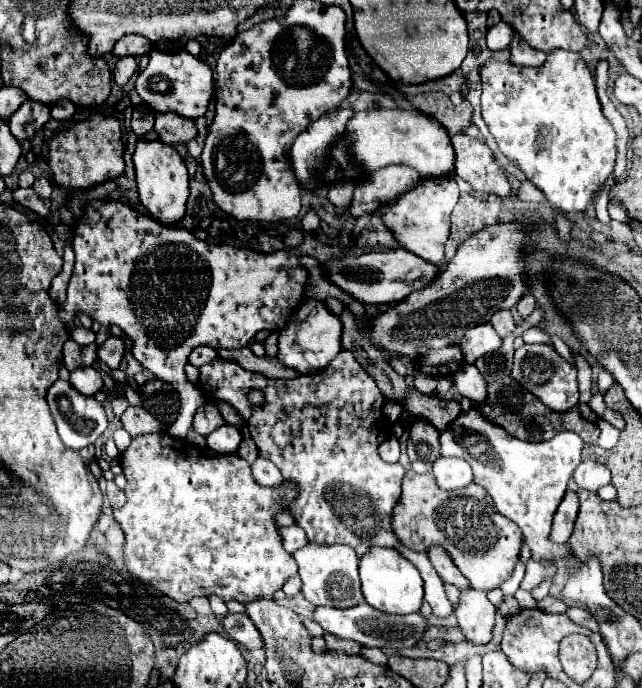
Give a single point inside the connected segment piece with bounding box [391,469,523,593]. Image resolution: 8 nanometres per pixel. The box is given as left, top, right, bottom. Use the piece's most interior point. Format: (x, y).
(485, 546)

